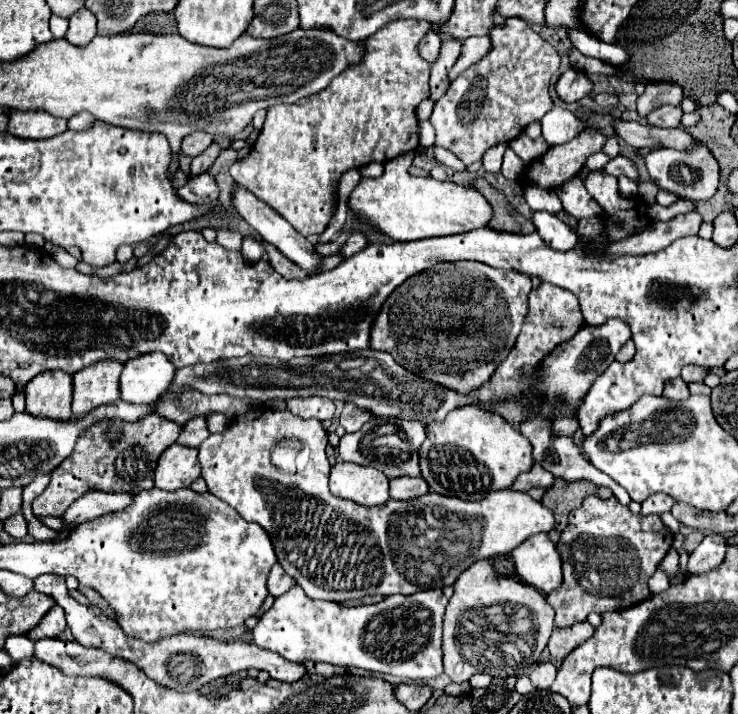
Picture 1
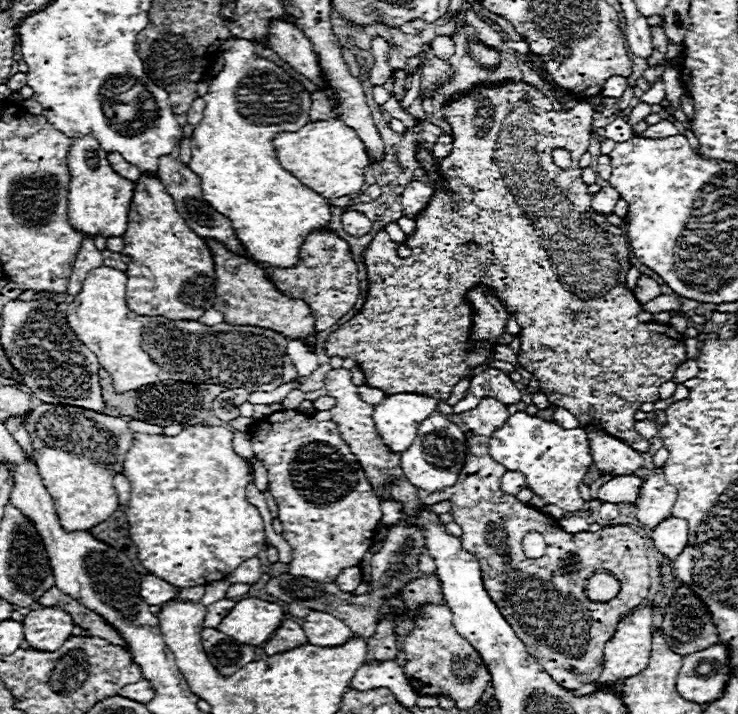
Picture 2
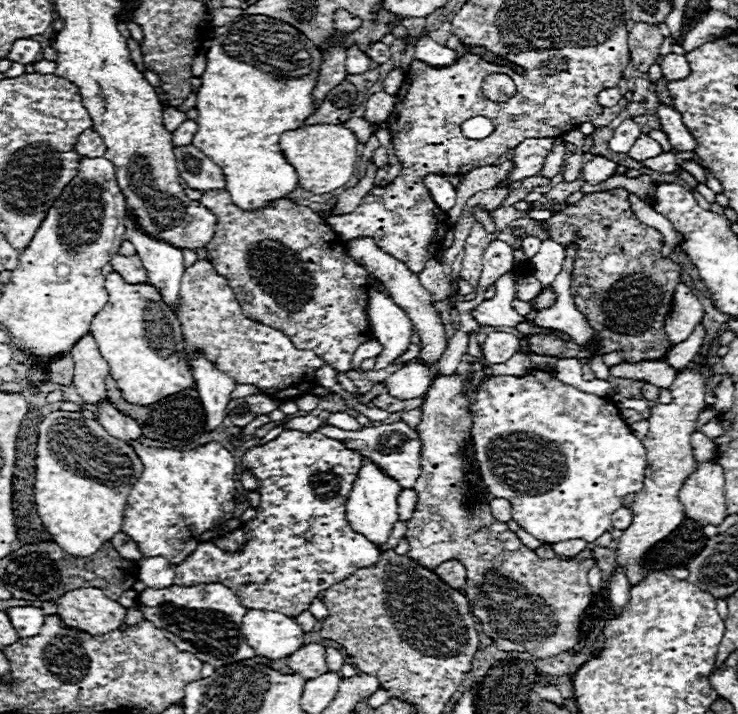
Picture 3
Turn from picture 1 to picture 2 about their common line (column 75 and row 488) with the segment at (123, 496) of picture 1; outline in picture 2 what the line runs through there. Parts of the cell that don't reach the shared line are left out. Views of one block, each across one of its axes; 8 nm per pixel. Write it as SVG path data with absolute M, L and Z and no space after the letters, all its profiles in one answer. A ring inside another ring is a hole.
M506 472L502 476L502 490L508 494L518 494L522 488L526 488L526 478L522 472Z

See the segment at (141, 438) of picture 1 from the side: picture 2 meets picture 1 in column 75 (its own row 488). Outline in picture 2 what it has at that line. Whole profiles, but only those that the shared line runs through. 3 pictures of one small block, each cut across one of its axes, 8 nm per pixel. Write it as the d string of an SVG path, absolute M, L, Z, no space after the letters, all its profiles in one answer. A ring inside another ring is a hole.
M484 398L474 410L462 412L462 414L450 414L448 416L454 424L460 424L464 432L468 432L468 464L464 464L464 472L460 474L456 486L446 488L438 494L422 496L424 504L436 504L440 500L452 500L450 514L454 516L456 524L462 526L464 534L462 544L472 552L474 556L480 556L480 564L484 564L484 584L488 584L488 594L492 600L496 600L496 606L500 612L504 612L504 618L508 624L512 624L516 636L524 642L530 656L538 660L538 664L556 680L558 686L568 690L578 690L584 684L594 682L602 674L602 654L604 644L612 638L616 632L616 624L630 612L634 612L638 606L644 604L648 598L650 588L650 576L648 576L648 558L646 558L646 544L644 538L630 526L604 526L598 532L578 532L568 534L558 526L558 520L554 520L548 514L542 514L540 510L526 506L518 502L516 496L504 494L500 490L500 478L504 472L508 472L500 462L490 458L488 446L492 434L504 426L508 420L508 410L504 404L492 398ZM528 532L540 532L546 538L546 554L542 558L528 558L522 552L522 538ZM598 572L608 572L620 582L620 594L608 602L592 602L586 596L586 582L590 576Z

